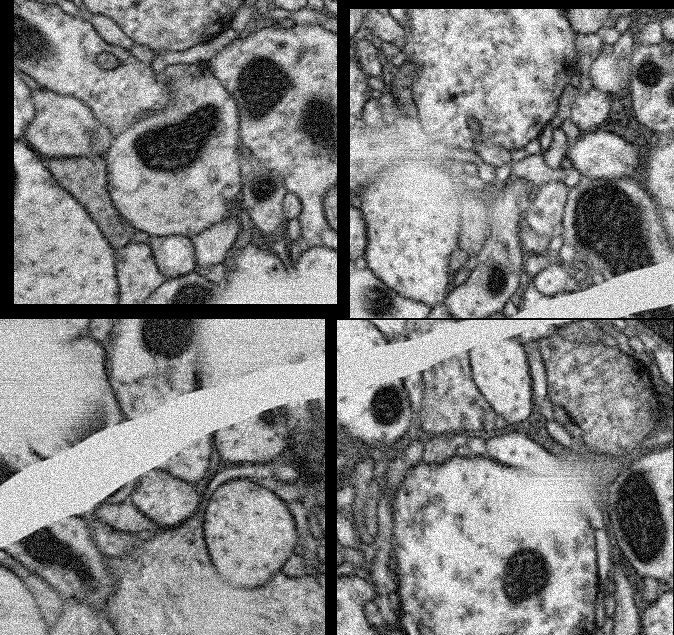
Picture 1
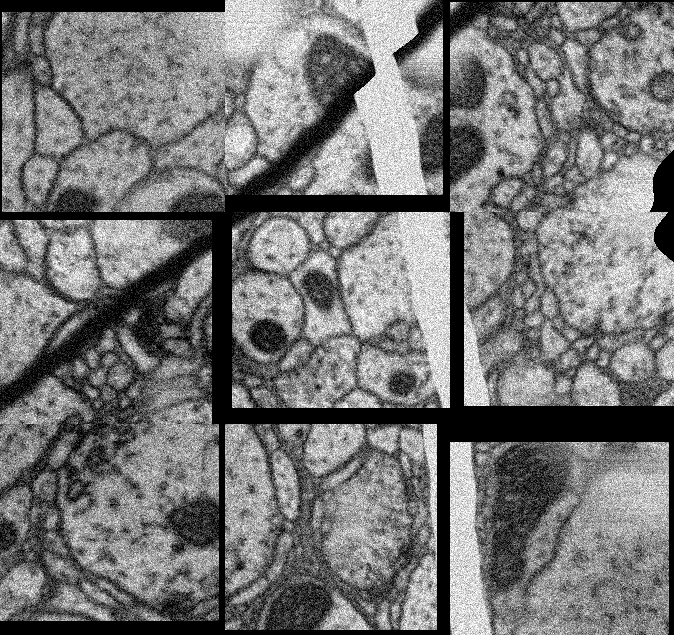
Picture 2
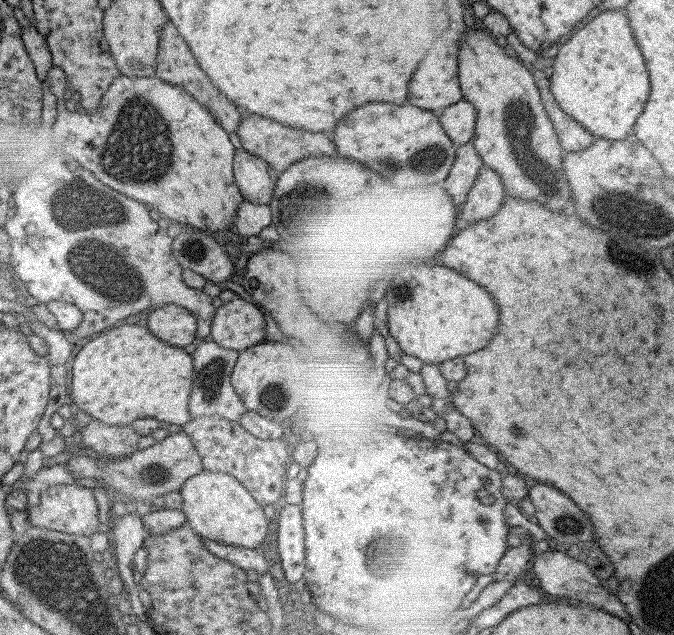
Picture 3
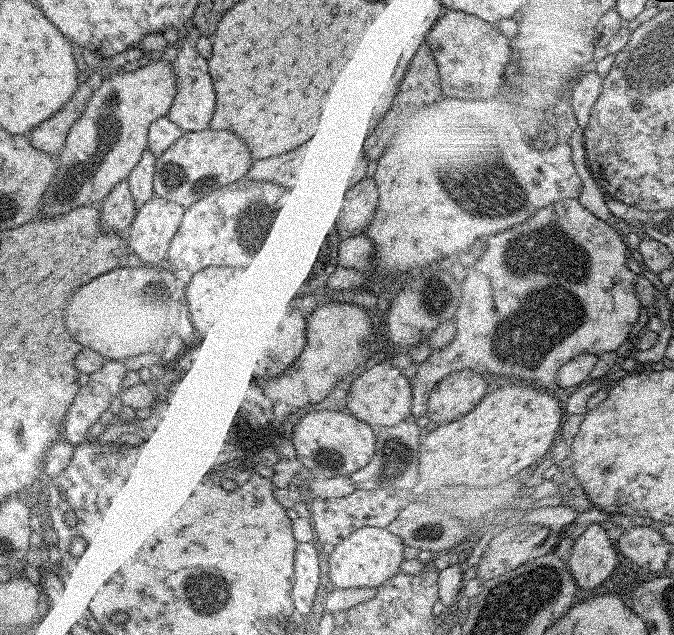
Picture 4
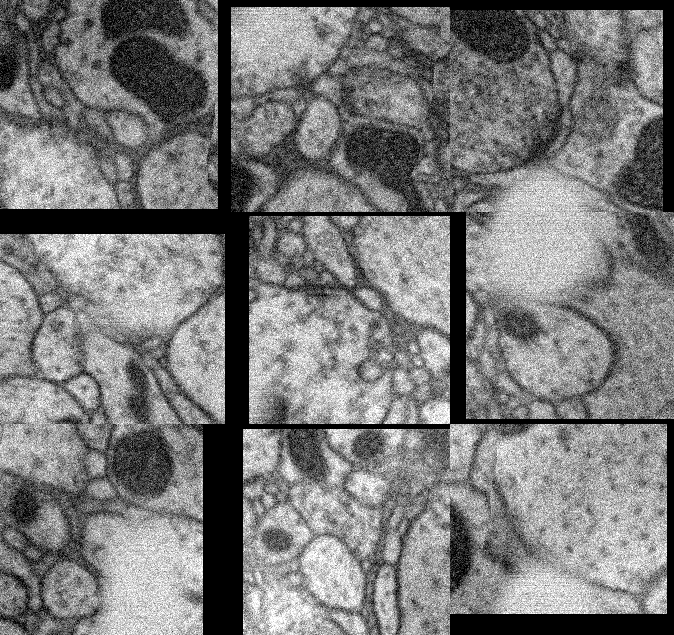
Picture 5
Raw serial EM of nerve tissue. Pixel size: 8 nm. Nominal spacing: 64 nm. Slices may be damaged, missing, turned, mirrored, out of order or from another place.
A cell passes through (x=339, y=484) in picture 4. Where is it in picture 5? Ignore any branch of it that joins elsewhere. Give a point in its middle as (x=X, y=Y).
(x=364, y=486)

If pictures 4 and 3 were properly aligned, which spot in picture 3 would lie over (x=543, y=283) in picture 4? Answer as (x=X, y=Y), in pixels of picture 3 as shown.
(x=99, y=235)

